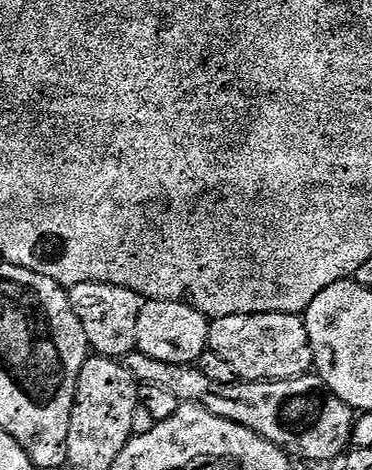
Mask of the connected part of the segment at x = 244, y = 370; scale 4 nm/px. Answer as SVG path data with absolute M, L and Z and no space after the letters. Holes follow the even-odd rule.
M237 314L235 323L243 323L243 331L251 327L251 331L263 331L263 335L227 335L223 343L227 343L227 355L235 355L235 359L227 362L234 369L238 380L242 382L264 381L276 382L290 380L304 376L303 373L311 371L314 366L311 342L308 337L306 320L300 315L293 314ZM251 319L251 323L247 323ZM255 323L263 323L263 327L255 327ZM235 347L235 351L231 351Z

